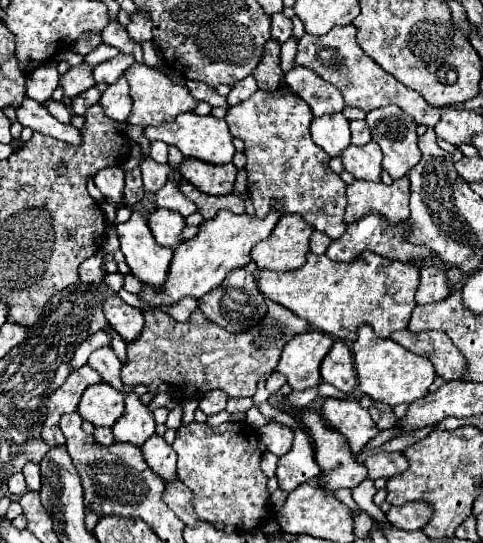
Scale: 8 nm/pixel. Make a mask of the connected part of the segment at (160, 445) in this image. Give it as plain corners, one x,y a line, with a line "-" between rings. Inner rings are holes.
152,436
146,440
146,444
142,446
142,454
146,464
162,478
166,480
174,480
176,478
176,454
172,450
172,446
168,446
164,442
162,436

